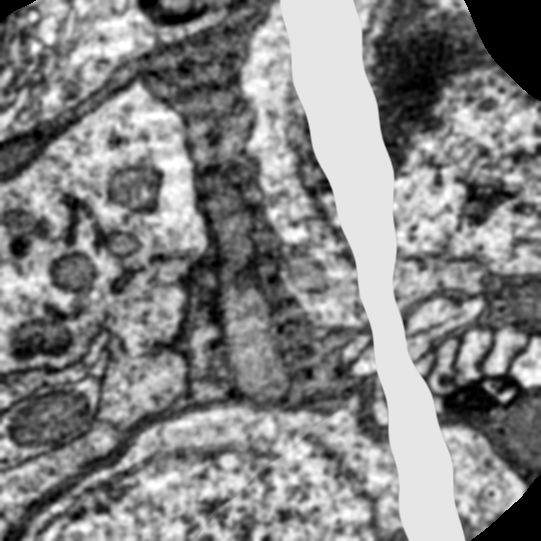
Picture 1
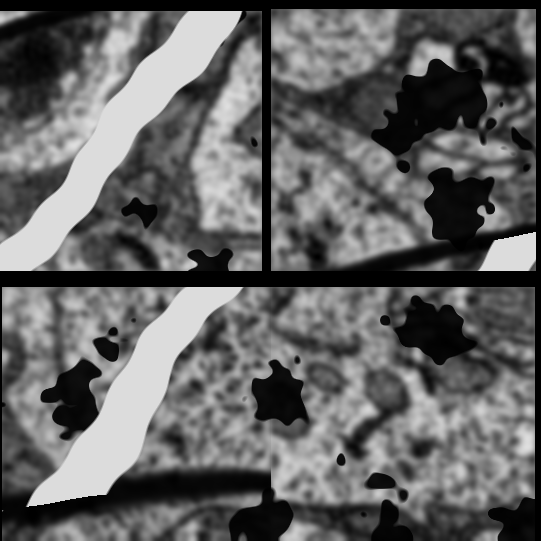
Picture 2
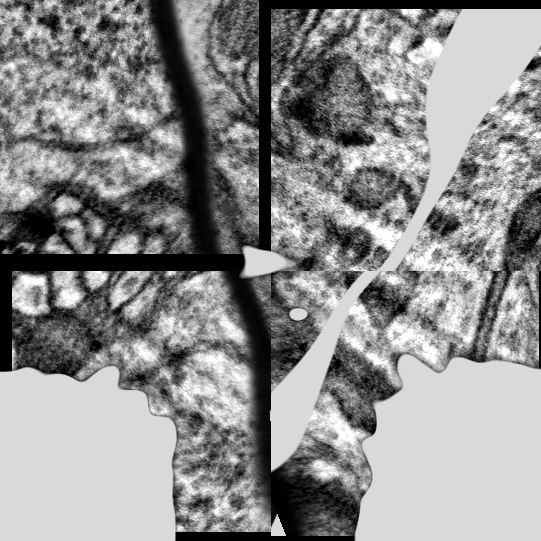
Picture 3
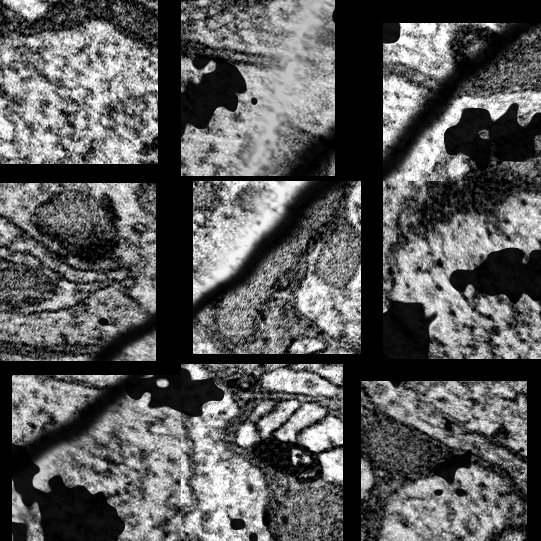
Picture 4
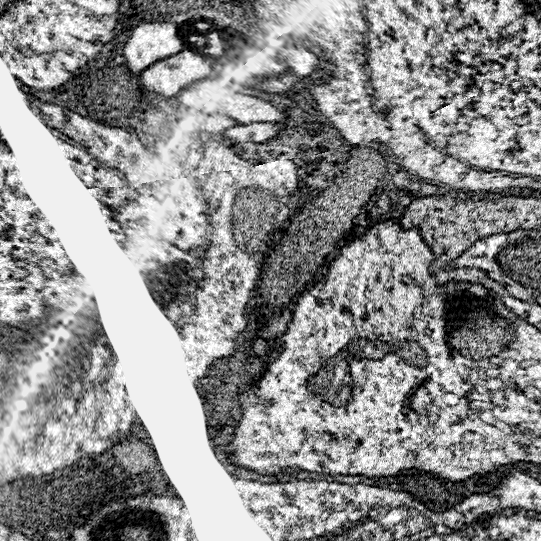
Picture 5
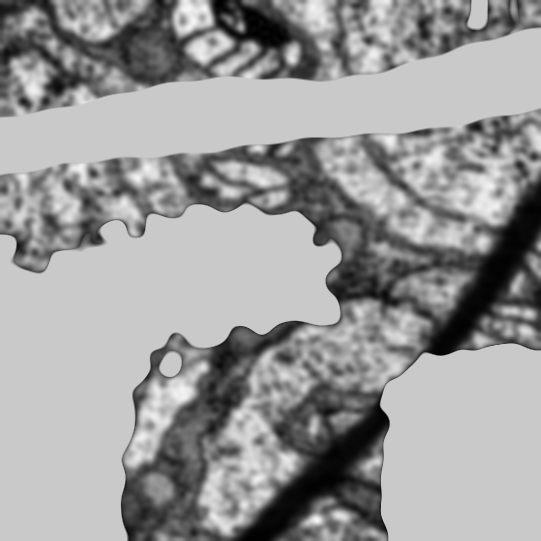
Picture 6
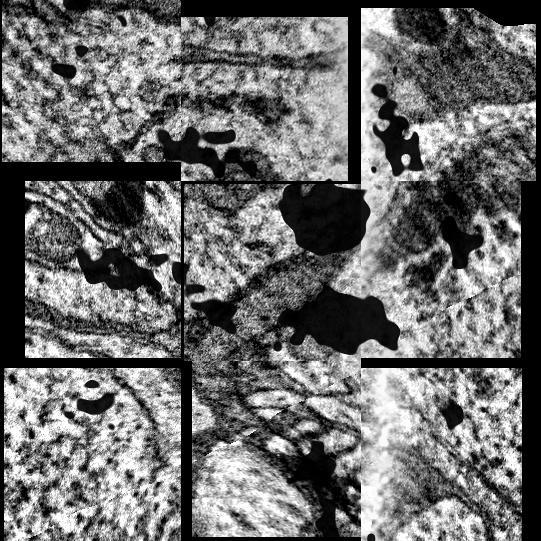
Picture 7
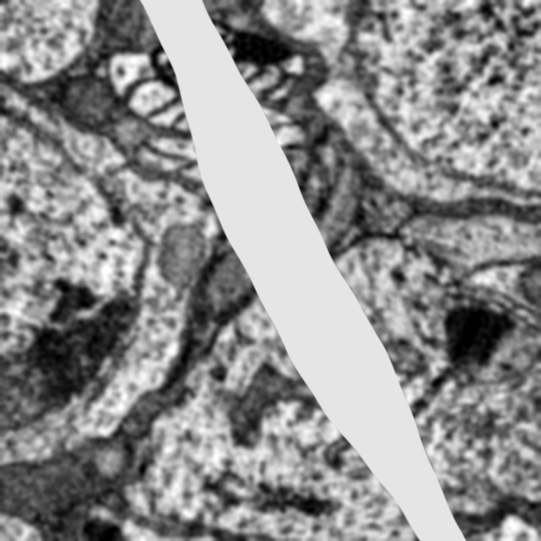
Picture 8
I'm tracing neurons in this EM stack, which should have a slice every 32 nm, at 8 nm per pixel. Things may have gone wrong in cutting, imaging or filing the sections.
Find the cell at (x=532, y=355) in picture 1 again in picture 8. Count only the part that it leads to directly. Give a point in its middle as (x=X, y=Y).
(x=125, y=69)

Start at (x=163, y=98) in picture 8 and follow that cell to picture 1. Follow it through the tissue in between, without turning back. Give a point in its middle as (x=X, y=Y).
(x=508, y=342)

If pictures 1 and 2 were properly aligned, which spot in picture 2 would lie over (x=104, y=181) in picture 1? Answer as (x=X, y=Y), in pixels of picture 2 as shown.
(x=306, y=440)

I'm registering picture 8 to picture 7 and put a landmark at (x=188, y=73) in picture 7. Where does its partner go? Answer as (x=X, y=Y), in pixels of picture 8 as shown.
(x=309, y=529)

